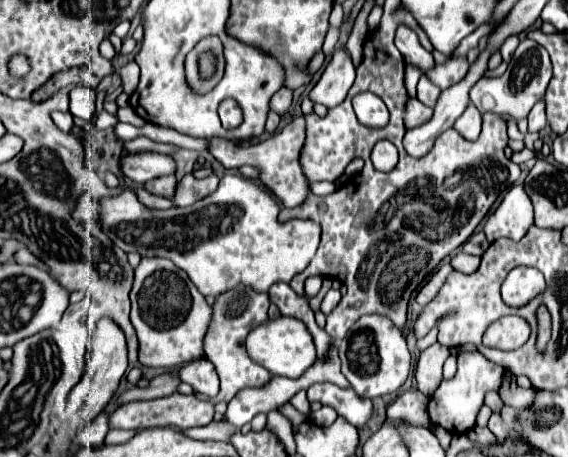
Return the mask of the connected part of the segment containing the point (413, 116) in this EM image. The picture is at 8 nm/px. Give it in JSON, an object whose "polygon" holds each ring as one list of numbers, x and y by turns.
{"polygon":[[417,97,409,99,407,111,405,111,405,125,407,125,407,129,413,129,415,125,423,125,431,117,433,117,433,109,431,107,423,105]]}

